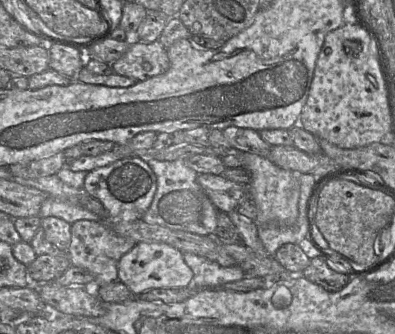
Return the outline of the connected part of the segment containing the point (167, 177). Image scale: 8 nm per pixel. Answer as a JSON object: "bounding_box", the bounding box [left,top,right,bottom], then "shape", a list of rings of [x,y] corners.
{"bounding_box":[141,158,219,235],"shape":[[[151,158],[148,159],[147,164],[156,176],[157,189],[149,209],[141,220],[172,230],[180,230],[197,235],[214,235],[219,211],[197,182],[198,173],[189,168],[183,159],[158,161]]]}

